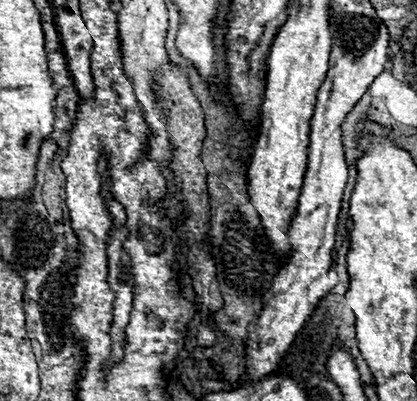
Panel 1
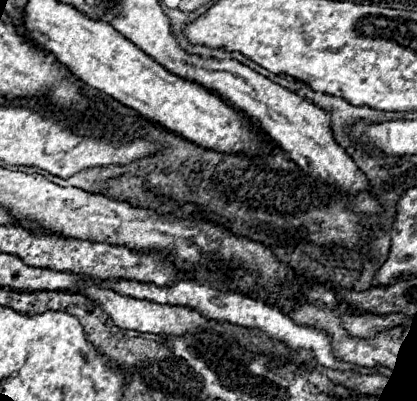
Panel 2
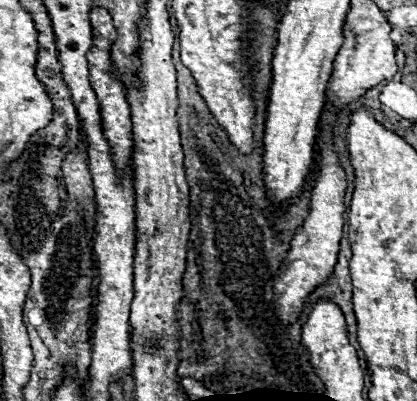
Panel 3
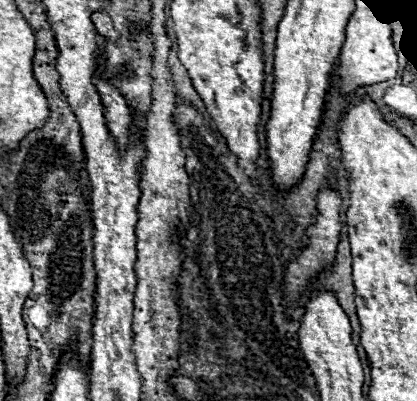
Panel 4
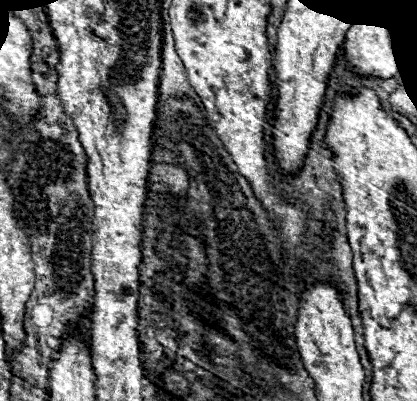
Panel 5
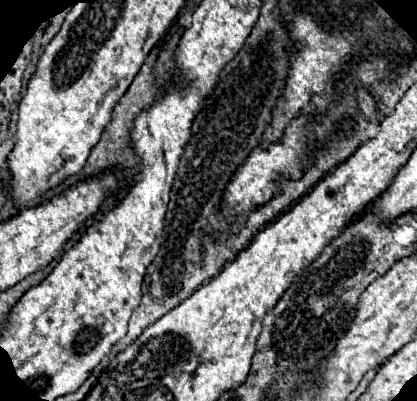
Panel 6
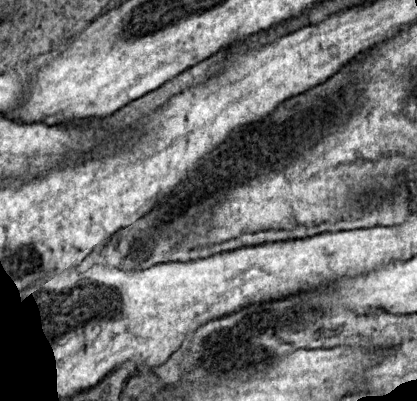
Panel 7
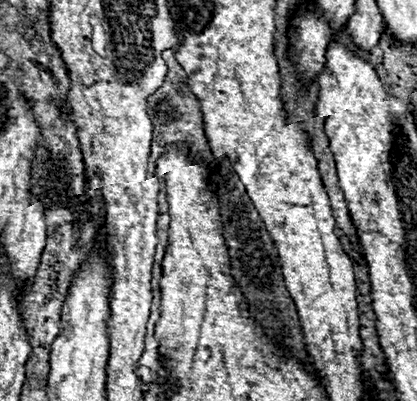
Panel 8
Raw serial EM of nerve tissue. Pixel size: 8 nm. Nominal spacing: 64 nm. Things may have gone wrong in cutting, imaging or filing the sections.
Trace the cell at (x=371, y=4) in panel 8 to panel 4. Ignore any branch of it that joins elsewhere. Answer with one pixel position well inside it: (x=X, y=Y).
(x=368, y=57)

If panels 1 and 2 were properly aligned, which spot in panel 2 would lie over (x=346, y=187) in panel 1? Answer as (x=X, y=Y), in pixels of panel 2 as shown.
(x=249, y=65)

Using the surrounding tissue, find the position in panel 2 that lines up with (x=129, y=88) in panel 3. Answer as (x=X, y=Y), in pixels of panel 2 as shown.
(x=75, y=236)

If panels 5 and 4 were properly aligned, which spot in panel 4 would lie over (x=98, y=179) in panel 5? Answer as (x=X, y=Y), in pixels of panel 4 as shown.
(x=98, y=179)

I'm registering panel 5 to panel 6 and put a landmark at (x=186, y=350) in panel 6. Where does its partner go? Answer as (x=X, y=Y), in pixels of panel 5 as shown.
(x=119, y=79)

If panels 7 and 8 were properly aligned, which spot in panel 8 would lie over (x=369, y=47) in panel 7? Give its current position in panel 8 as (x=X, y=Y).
(x=326, y=400)

